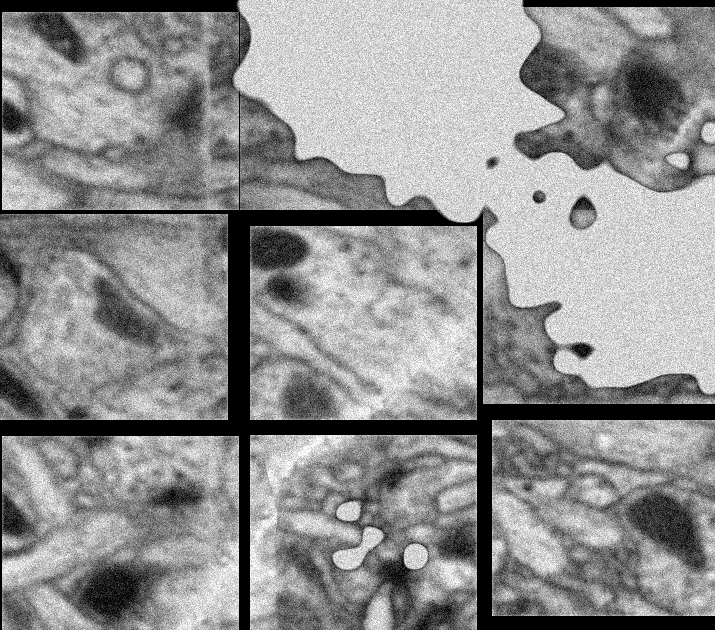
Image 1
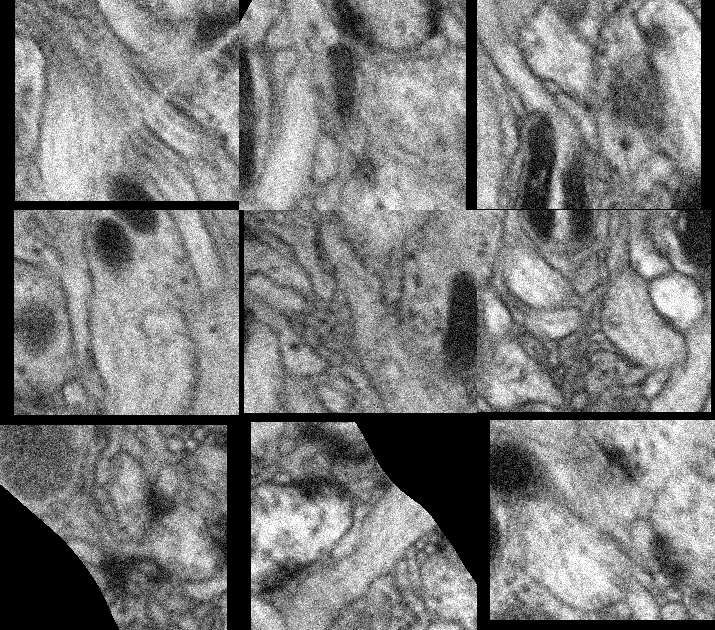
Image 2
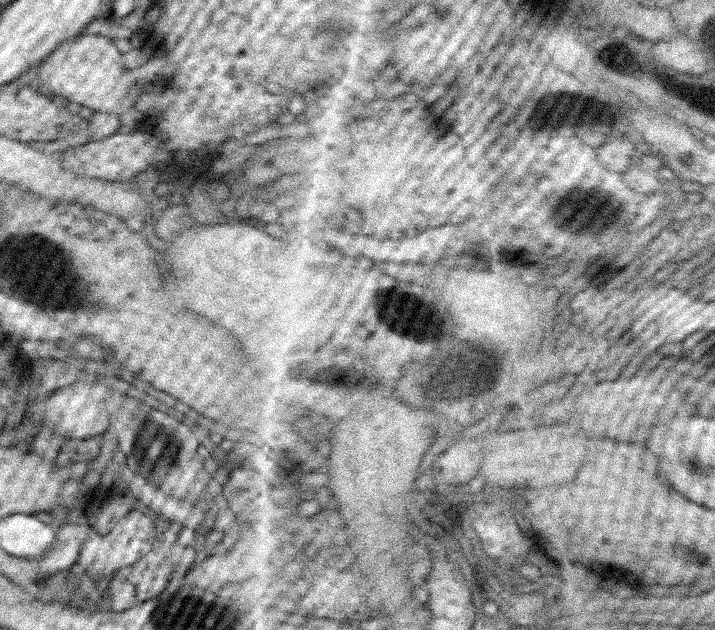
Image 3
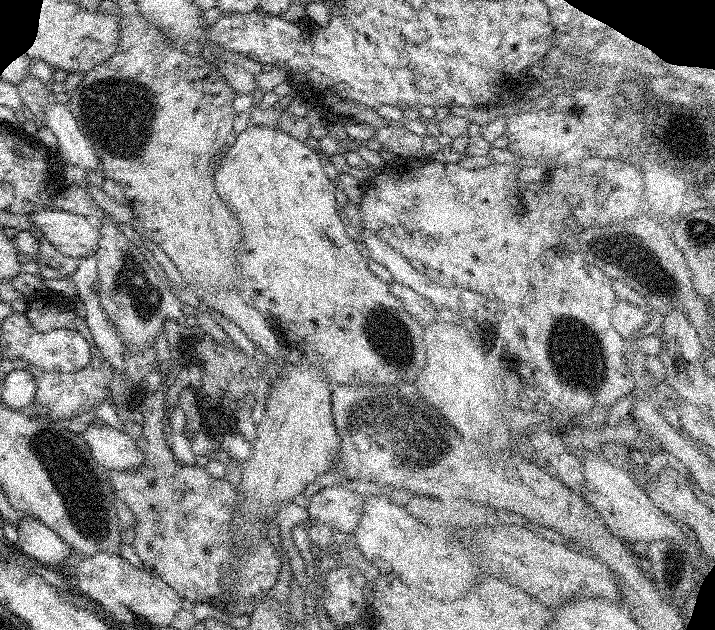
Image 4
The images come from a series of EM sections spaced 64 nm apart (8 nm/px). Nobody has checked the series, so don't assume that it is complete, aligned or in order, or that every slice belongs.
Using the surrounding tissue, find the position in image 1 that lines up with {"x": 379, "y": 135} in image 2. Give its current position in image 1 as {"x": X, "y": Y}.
{"x": 62, "y": 387}

